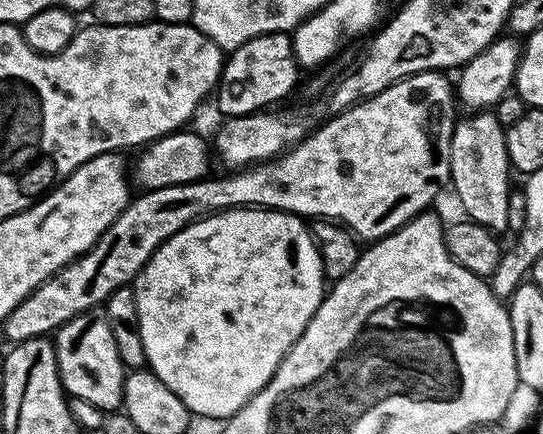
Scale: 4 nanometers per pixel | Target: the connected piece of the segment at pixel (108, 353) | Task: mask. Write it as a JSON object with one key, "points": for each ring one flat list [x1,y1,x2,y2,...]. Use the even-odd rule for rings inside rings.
{"points":[[102,312,79,314,65,322,54,334,56,363,60,373,60,383,64,386,65,395,86,400,94,408,105,412,116,412,124,401,124,380,126,367,118,356,118,344,114,344,114,332,106,324]]}

